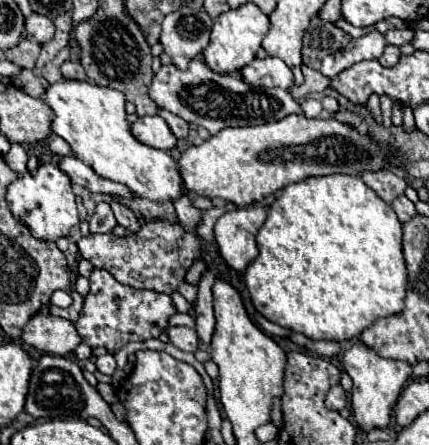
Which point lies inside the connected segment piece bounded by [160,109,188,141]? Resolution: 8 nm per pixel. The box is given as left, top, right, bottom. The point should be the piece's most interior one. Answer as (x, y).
(178, 126)

